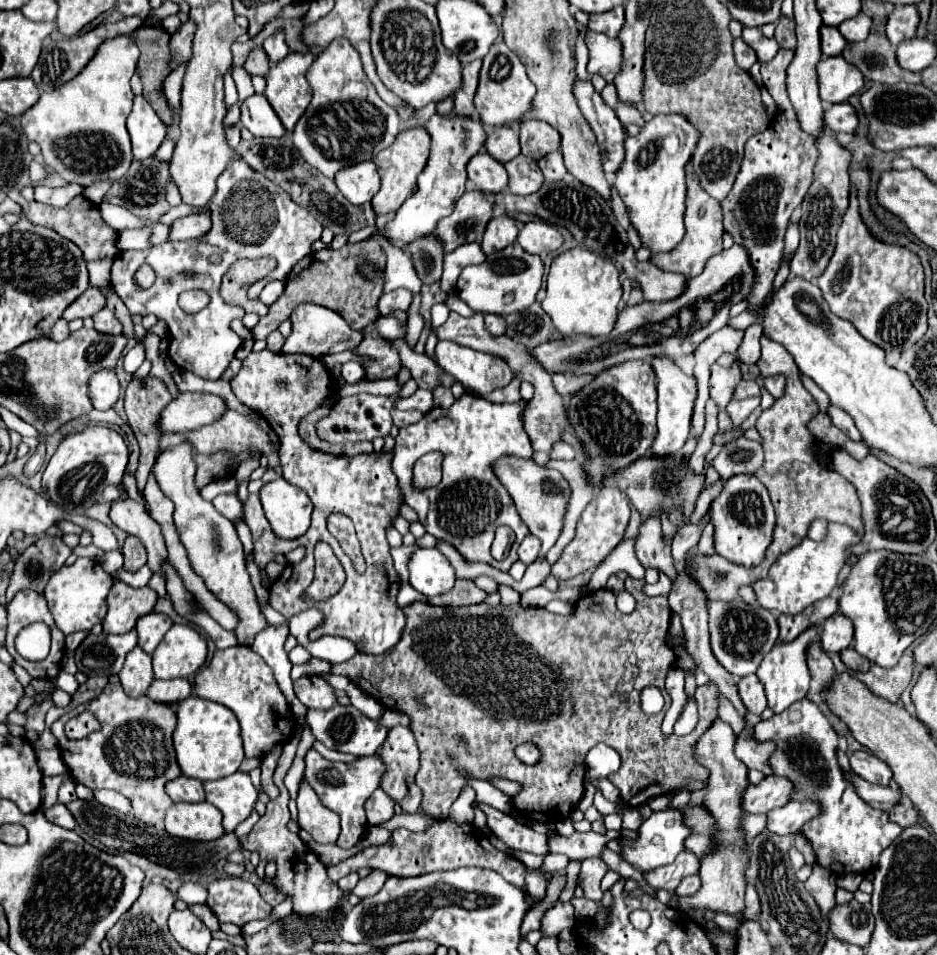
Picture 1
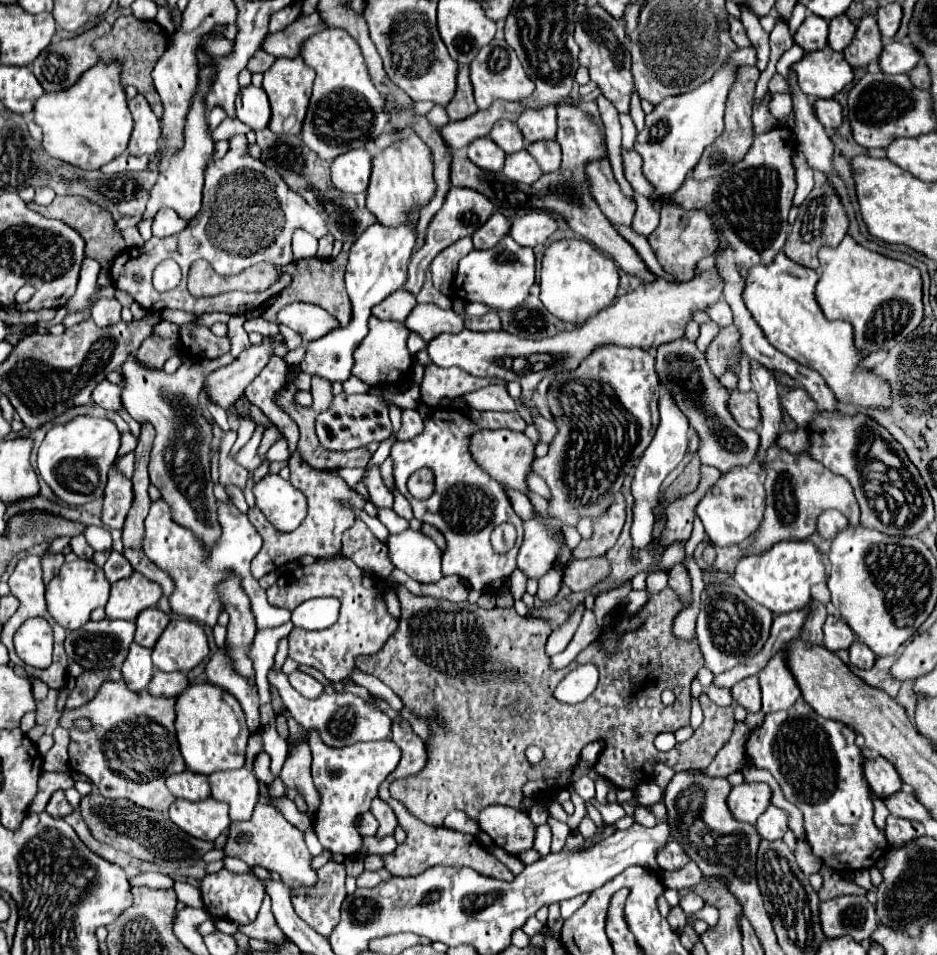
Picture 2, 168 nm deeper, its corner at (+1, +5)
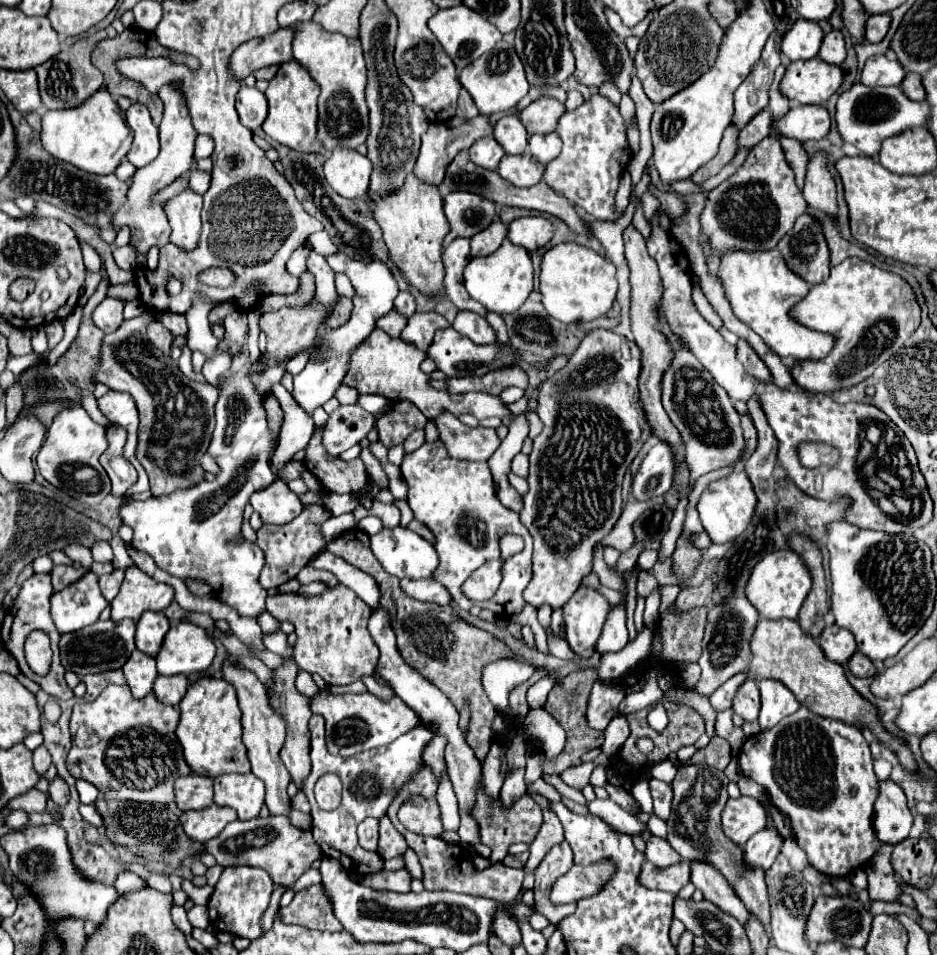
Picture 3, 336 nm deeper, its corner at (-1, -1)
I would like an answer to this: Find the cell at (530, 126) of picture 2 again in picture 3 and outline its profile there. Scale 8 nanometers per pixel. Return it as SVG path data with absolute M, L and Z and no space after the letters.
M538 99L530 103L526 109L522 109L520 119L528 131L528 135L546 135L556 131L558 119L564 113L564 105L558 103L556 99Z

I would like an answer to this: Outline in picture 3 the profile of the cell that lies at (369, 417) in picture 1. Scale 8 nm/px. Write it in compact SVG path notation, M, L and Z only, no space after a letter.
M340 405L328 417L322 445L332 457L338 457L340 453L368 439L368 433L374 427L376 427L376 417L364 411L360 405Z

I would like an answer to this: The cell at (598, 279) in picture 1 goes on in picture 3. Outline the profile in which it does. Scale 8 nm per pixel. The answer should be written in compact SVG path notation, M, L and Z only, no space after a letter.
M560 243L546 251L542 257L542 273L540 273L540 293L546 311L562 321L592 321L610 311L618 291L616 267L600 257L596 251L576 245L576 243Z

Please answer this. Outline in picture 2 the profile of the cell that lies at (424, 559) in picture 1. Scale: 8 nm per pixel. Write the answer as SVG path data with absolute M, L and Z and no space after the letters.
M406 529L396 535L390 533L386 539L386 547L392 565L410 575L412 579L420 583L434 583L442 577L442 551L422 531Z

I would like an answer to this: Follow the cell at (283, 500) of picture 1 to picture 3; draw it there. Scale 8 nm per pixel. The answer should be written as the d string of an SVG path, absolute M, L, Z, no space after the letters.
M276 479L270 487L256 491L250 497L250 503L254 511L260 513L262 521L272 525L286 525L294 521L304 509L298 495L294 495L282 479Z

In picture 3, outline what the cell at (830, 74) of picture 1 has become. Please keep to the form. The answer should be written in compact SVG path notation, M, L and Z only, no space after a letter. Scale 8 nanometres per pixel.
M814 57L790 63L780 89L794 103L824 105L842 85L842 77L844 73L838 65L830 65L820 57Z

